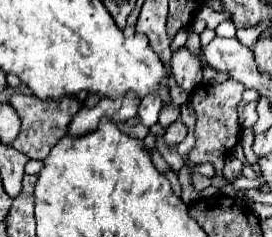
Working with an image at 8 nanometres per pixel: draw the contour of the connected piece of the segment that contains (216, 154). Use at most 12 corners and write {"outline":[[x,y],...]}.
{"outline":[[227,79],[189,95],[197,113],[193,163],[223,177],[239,143],[237,103],[245,87]]}

